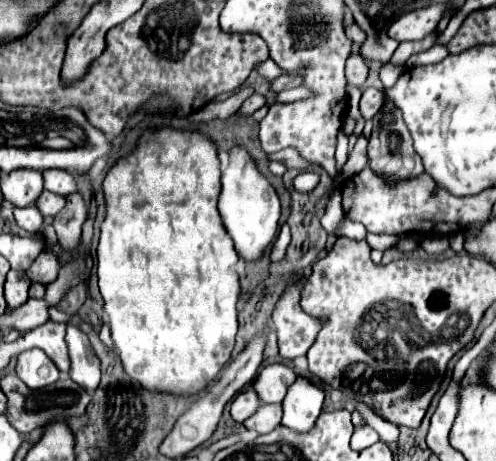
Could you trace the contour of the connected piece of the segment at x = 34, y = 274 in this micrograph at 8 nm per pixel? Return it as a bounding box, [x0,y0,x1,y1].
[28,253,58,285]

